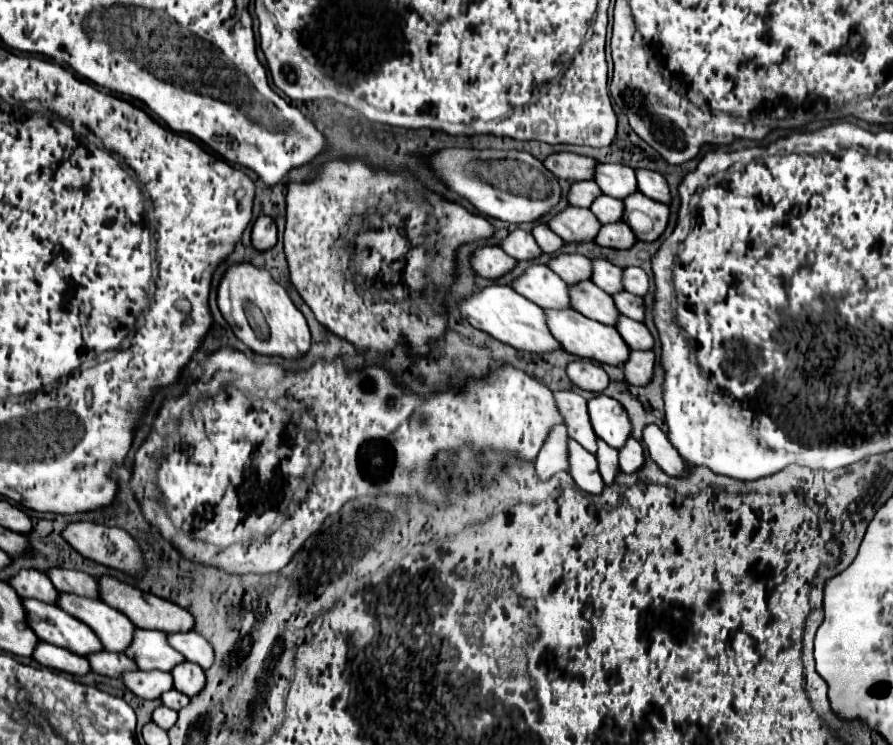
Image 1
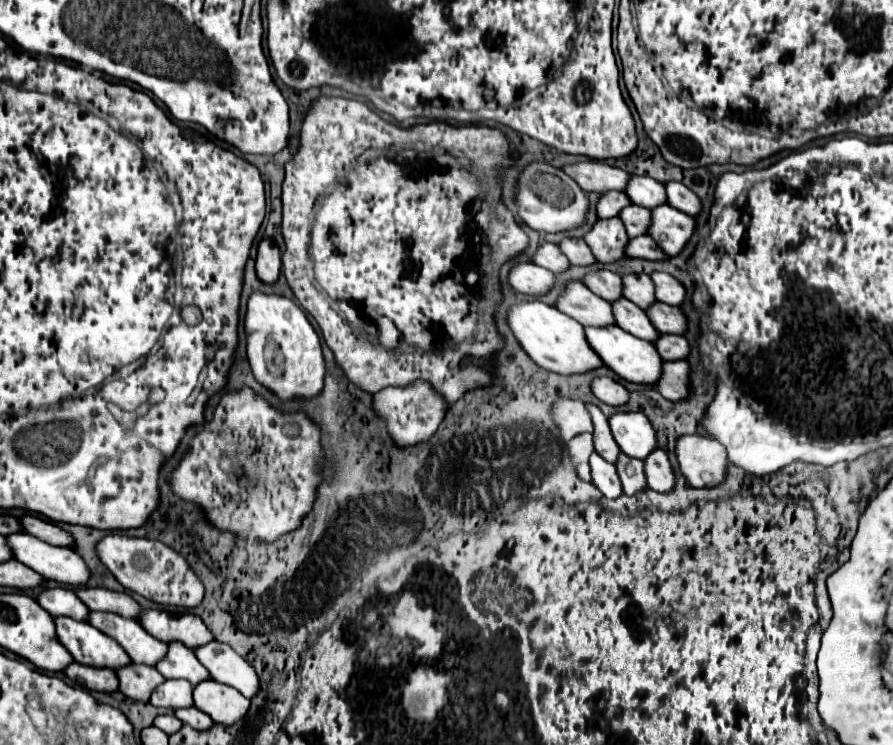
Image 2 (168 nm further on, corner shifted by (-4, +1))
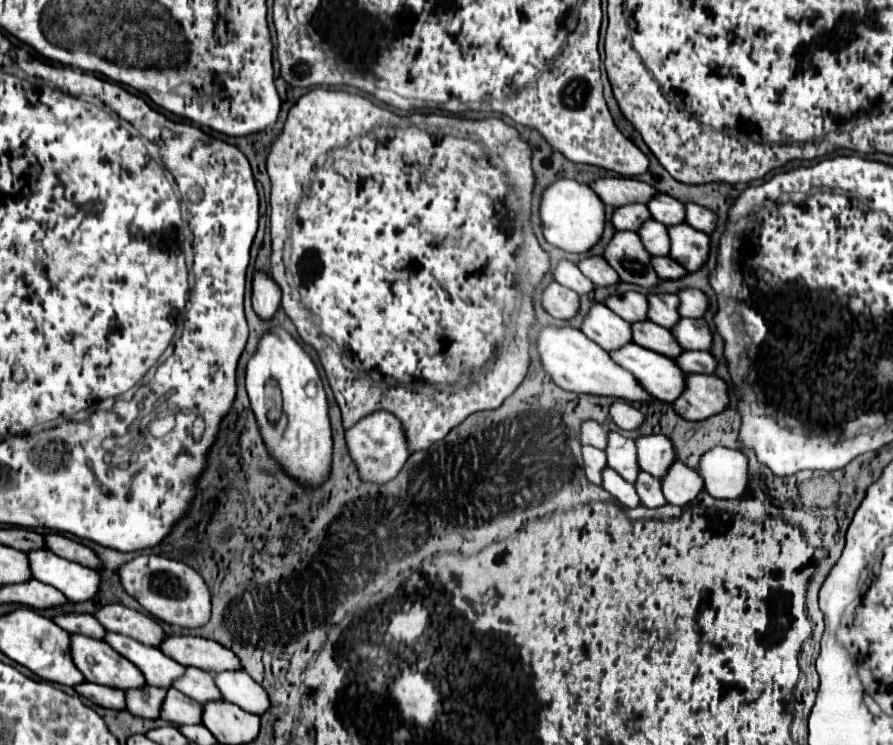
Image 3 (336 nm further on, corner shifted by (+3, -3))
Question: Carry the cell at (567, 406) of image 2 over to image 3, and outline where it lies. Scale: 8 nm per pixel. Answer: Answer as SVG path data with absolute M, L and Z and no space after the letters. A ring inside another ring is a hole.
M587 420L581 426L581 442L595 446L595 448L601 448L601 450L605 450L607 434L609 434L609 430L605 430L599 422L593 422L593 420Z

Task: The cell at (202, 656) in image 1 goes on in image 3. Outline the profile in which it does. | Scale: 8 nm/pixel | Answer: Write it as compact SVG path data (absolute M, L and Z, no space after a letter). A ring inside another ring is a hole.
M247 672L215 674L215 682L227 702L237 704L249 714L261 716L271 706L265 690Z

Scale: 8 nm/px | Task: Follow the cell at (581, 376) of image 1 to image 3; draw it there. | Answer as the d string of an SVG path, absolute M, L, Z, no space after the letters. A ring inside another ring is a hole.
M615 400L615 404L609 410L609 416L623 430L637 430L641 428L641 422L645 422L645 414L623 400Z

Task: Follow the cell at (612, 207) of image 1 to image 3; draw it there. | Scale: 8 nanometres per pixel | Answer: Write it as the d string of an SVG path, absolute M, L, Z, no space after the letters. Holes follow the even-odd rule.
M647 220L641 226L639 236L641 236L645 248L653 256L669 256L669 236L667 236L667 228L661 226L661 222Z

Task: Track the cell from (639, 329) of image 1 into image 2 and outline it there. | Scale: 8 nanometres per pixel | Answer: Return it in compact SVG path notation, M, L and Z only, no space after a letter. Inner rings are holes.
M660 334L652 344L656 346L662 360L682 360L688 356L688 342L682 336Z

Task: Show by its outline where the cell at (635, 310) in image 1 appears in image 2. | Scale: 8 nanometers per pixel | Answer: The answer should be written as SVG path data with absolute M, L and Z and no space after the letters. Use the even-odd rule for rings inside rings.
M654 302L654 306L648 306L644 312L648 314L652 326L656 326L662 334L682 334L686 330L686 318L676 306Z

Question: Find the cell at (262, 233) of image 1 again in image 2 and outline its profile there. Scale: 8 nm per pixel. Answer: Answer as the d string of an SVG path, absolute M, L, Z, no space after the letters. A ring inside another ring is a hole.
M262 238L258 244L258 256L256 256L256 274L264 282L274 282L280 274L282 260L280 260L280 250L270 242L270 238Z

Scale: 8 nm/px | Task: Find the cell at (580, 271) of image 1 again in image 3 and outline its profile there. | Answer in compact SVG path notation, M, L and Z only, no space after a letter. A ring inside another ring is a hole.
M627 292L625 296L611 296L605 300L605 306L611 308L615 314L619 314L627 322L639 322L639 320L649 320L647 310L649 302L643 294L639 292Z

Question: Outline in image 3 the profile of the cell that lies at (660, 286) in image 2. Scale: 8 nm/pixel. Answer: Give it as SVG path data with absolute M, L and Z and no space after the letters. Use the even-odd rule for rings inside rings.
M679 290L681 316L687 318L703 318L709 310L709 298L701 290Z

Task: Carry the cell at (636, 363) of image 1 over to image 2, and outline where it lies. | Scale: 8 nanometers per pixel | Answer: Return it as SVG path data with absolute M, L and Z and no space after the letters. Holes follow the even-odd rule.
M684 360L662 362L662 374L654 388L668 400L676 402L688 394L688 364Z

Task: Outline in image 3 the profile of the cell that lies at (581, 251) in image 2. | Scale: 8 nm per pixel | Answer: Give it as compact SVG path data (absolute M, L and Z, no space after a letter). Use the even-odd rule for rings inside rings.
M585 256L585 258L581 258L579 270L581 270L595 286L609 288L609 286L615 286L615 284L621 282L619 274L617 274L617 272L605 262L605 258L601 258L601 256Z

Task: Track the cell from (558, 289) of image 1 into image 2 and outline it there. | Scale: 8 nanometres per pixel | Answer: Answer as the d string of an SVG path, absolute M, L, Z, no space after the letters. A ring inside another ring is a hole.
M568 280L562 294L556 298L554 304L560 312L572 316L584 326L608 326L614 324L610 304L592 294L582 282Z

